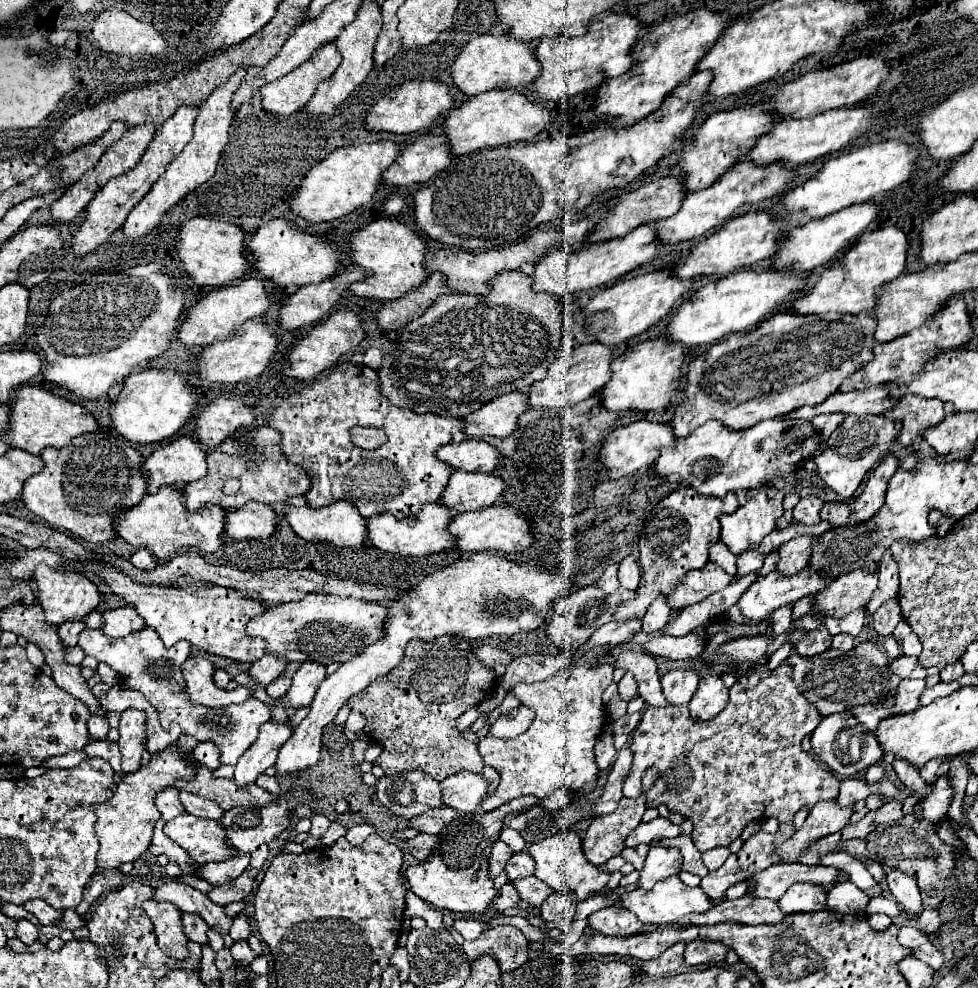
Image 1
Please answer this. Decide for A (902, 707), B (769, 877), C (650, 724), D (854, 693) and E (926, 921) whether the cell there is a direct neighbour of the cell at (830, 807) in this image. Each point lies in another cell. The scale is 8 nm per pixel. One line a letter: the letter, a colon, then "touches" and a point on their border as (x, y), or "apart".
A: apart
B: touches (784, 861)
C: touches (823, 799)
D: apart
E: apart

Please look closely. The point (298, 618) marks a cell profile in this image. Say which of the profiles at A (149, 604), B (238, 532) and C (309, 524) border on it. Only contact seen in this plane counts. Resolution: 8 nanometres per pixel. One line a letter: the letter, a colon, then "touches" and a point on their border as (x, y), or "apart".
A: touches (257, 636)
B: apart
C: apart

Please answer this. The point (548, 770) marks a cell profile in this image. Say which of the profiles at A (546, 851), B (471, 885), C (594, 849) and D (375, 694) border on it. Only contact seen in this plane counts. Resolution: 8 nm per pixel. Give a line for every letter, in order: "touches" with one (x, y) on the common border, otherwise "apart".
A: apart
B: touches (509, 801)
C: apart
D: touches (479, 754)

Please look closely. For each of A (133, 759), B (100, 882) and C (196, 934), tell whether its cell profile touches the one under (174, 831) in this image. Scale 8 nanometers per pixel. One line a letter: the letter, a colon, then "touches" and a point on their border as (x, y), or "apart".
A: apart
B: apart
C: apart

